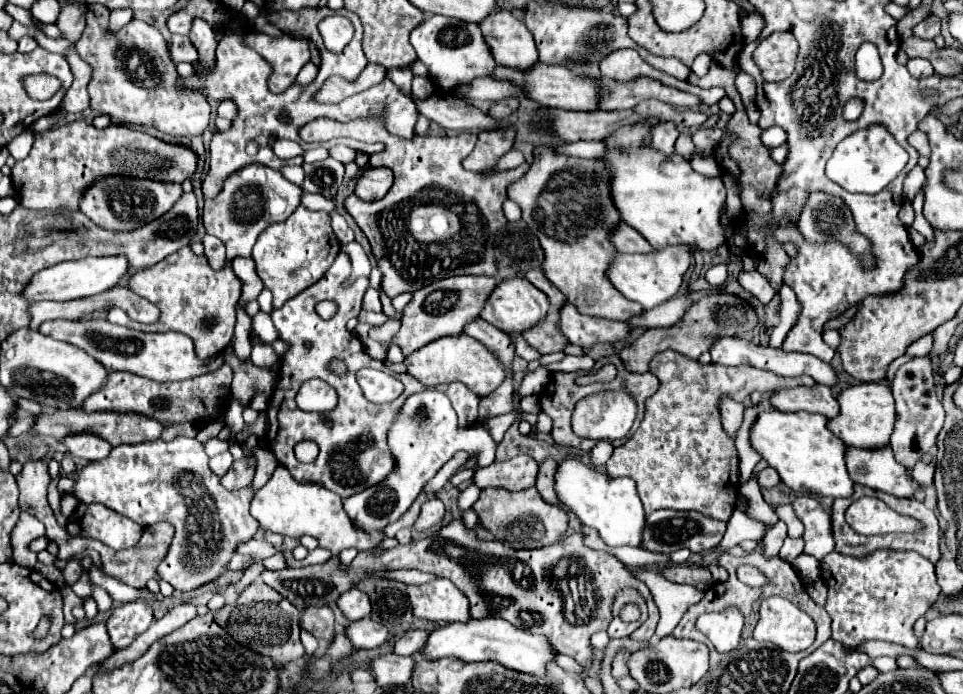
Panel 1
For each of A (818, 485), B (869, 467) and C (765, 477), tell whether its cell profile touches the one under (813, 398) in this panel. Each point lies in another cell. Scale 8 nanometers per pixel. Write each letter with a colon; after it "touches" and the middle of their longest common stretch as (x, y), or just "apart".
A: touches (802, 410)
B: apart
C: apart

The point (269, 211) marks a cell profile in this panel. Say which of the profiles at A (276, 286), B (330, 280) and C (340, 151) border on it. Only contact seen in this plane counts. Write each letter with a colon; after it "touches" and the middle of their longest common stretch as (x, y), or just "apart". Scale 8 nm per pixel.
A: touches (268, 227)
B: apart
C: apart

